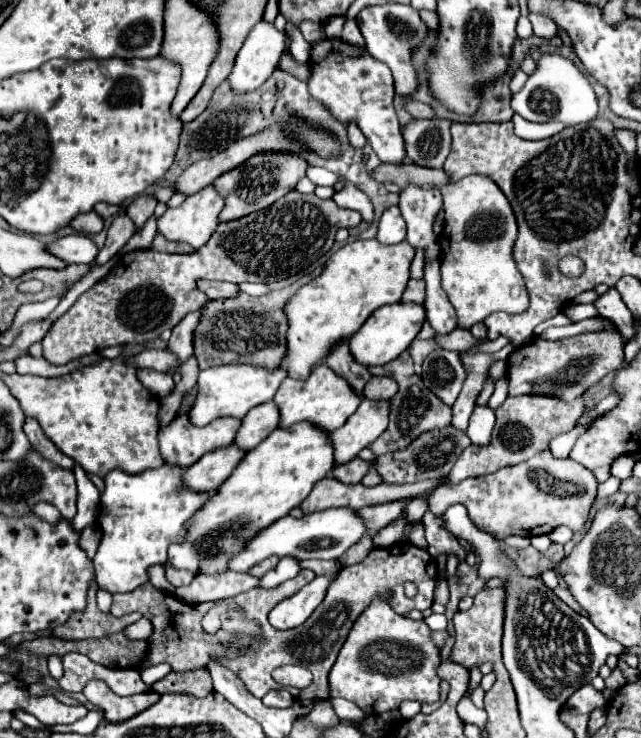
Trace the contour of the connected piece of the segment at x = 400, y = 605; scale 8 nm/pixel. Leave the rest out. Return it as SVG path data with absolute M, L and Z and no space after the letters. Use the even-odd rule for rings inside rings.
M393 544L389 548L373 548L369 556L353 566L345 566L337 578L329 584L325 600L315 608L315 612L309 616L305 624L293 630L275 630L267 614L269 610L281 602L283 598L293 596L297 590L301 590L307 582L313 580L311 570L301 570L295 578L271 588L253 588L247 592L241 592L231 598L241 610L231 610L229 618L223 618L221 628L215 634L207 634L201 628L201 618L209 610L209 602L203 604L187 604L169 592L157 590L153 584L143 584L133 592L115 594L111 614L113 616L125 616L131 612L141 612L145 618L153 624L153 634L147 640L145 656L141 658L139 672L167 662L173 672L185 672L195 668L205 668L209 662L219 662L225 668L239 674L239 678L245 682L247 690L255 698L263 698L267 692L277 690L277 682L271 678L271 672L277 666L285 664L299 664L305 666L313 674L313 684L305 690L295 690L295 698L311 698L311 700L327 700L329 698L329 672L337 660L337 654L355 622L355 618L367 608L373 596L393 590L393 610L397 614L409 614L411 610L427 610L433 604L433 590L437 584L437 564L435 558L415 544ZM411 580L417 584L419 592L415 598L407 598L403 594L403 582ZM257 636L263 638L263 642L255 642Z

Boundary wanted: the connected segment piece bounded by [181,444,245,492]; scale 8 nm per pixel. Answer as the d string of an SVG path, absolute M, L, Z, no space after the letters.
M235 444L213 450L199 458L199 462L195 462L193 466L185 468L181 482L191 492L211 492L221 486L221 482L231 474L243 454L245 452L239 450Z

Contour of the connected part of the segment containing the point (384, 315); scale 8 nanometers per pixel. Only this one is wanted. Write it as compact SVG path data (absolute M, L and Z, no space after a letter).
M391 304L391 306L381 306L371 314L371 318L359 328L349 338L349 348L351 356L355 358L357 364L361 366L383 366L391 360L395 360L403 350L409 348L409 344L415 340L421 324L425 320L425 310L423 306L417 304Z

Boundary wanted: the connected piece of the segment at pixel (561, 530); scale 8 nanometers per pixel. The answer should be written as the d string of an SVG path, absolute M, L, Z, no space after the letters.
M559 526L551 531L548 536L553 543L556 542L564 545L572 538L573 534L573 531L570 530L568 527Z

